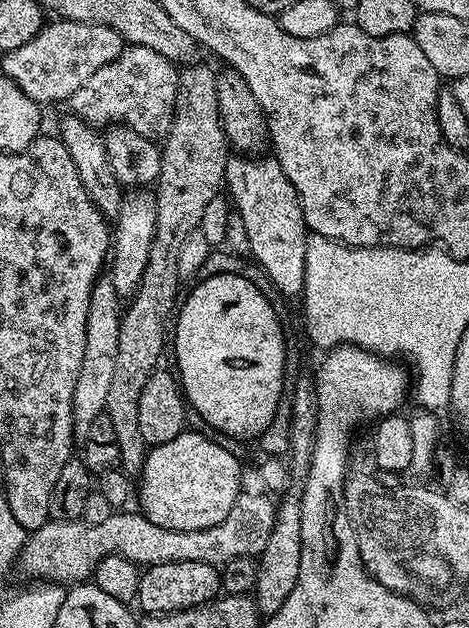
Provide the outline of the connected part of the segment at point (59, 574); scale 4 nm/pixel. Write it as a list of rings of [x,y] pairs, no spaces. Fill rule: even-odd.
[[[240,492],[238,499],[233,503],[229,515],[217,523],[217,527],[205,527],[201,531],[173,531],[169,527],[157,527],[157,523],[149,523],[142,512],[127,513],[128,511],[112,512],[111,517],[101,523],[88,525],[80,519],[78,521],[52,521],[43,524],[40,529],[34,530],[23,544],[23,550],[17,558],[18,568],[23,568],[29,576],[35,577],[39,583],[54,583],[64,587],[72,583],[83,583],[94,574],[97,563],[109,555],[121,555],[135,565],[146,567],[160,565],[161,563],[205,563],[222,567],[229,559],[238,557],[258,558],[261,551],[265,551],[265,543],[269,539],[269,531],[273,531],[275,522],[276,502],[262,497],[259,493]]]

